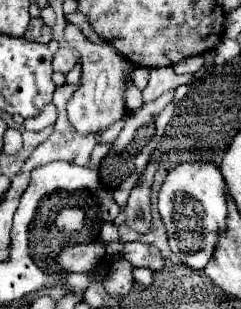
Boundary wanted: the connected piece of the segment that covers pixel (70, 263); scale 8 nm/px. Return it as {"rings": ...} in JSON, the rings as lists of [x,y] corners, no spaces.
{"rings":[[[90,242],[90,244],[72,244],[66,246],[61,253],[54,258],[58,266],[62,266],[64,272],[84,272],[88,274],[96,264],[106,256],[106,246],[102,242]]]}

